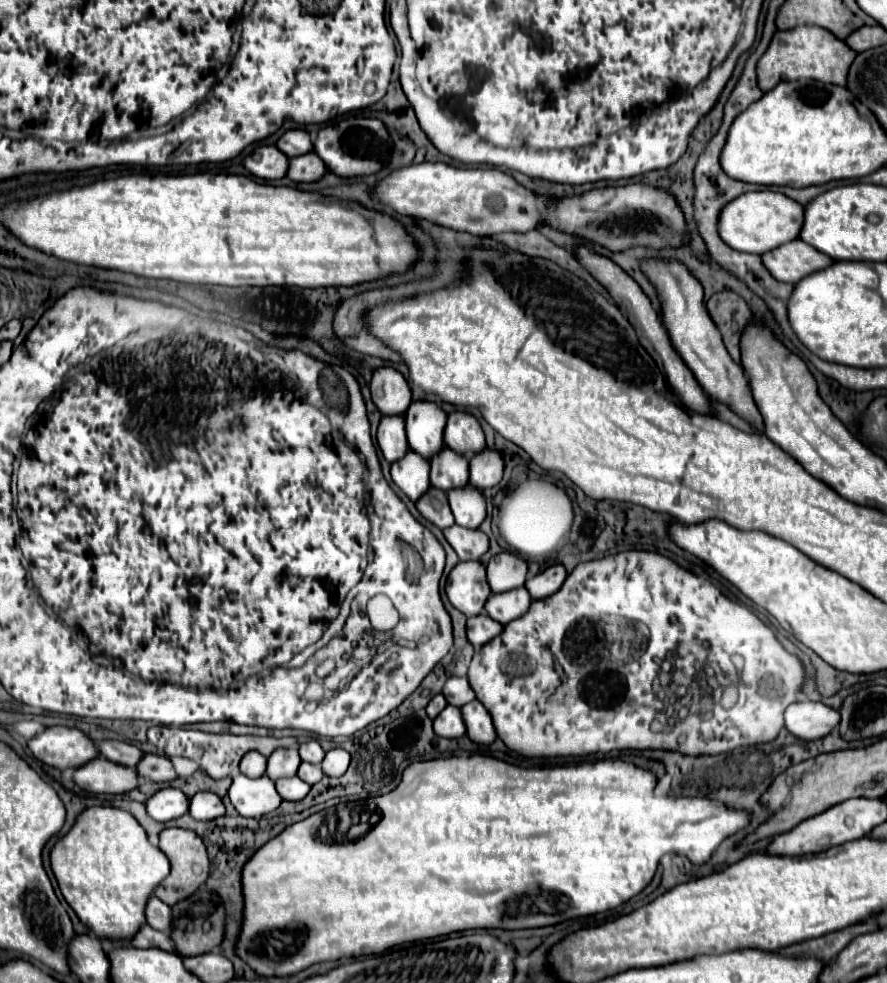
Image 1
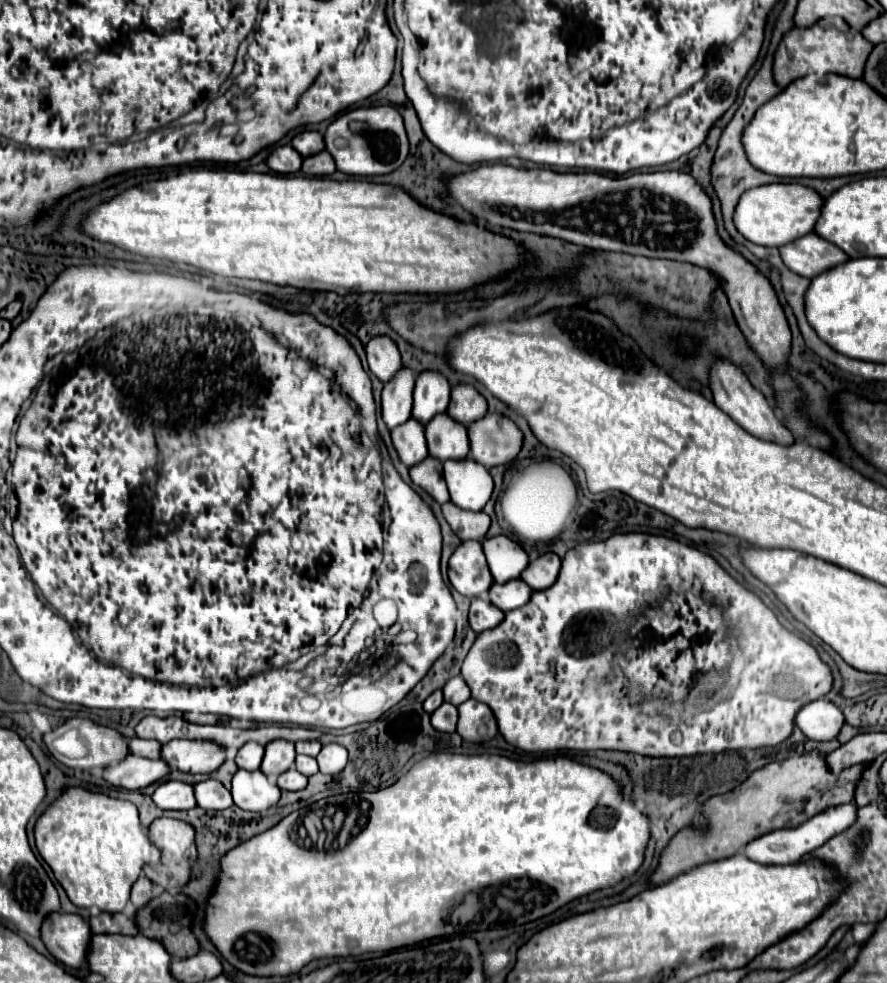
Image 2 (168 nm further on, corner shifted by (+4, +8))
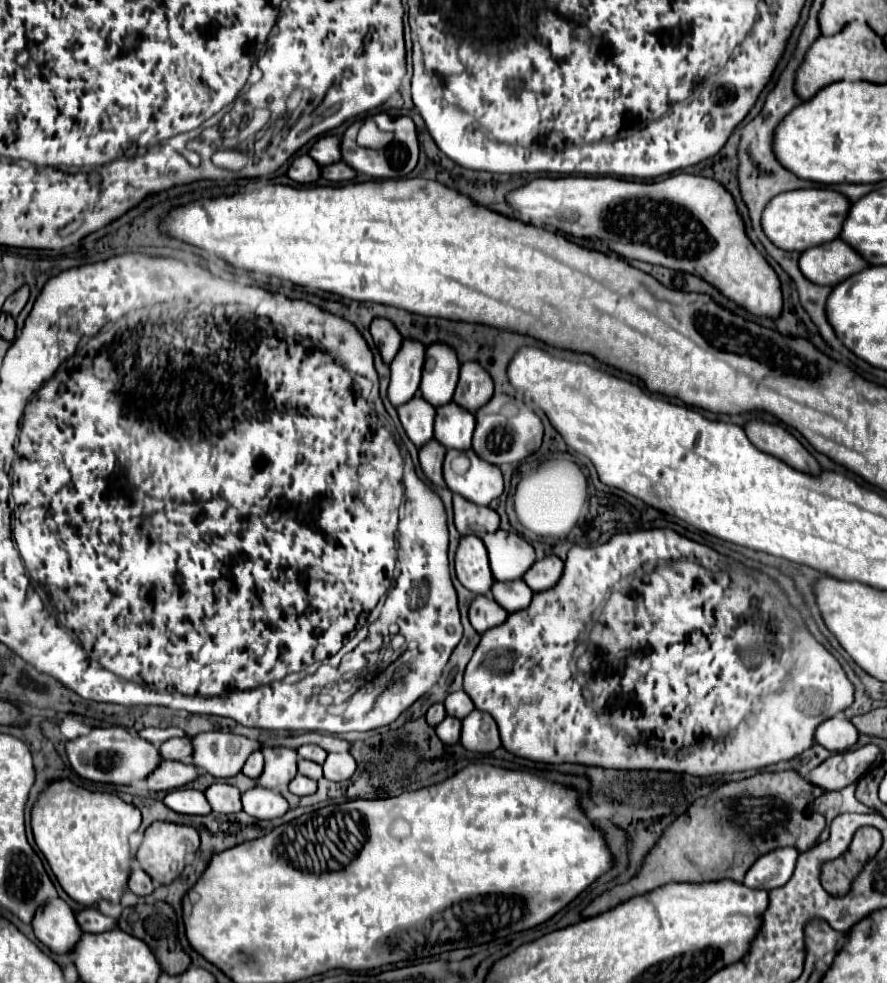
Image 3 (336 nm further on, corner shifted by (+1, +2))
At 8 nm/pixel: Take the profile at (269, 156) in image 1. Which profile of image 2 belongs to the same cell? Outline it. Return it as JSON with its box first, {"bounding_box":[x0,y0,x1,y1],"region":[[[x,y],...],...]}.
{"bounding_box":[268,146,304,174],"region":[[[280,146],[270,154],[268,166],[278,174],[294,174],[302,168],[302,160],[304,158],[298,152],[294,152],[292,146]]]}

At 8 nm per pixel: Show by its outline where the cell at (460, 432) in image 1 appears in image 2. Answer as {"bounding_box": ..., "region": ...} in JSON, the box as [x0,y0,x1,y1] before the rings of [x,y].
{"bounding_box":[448,384,488,424],"region":[[[456,384],[452,388],[452,398],[448,404],[448,414],[460,422],[470,424],[480,420],[488,412],[486,398],[470,384]]]}

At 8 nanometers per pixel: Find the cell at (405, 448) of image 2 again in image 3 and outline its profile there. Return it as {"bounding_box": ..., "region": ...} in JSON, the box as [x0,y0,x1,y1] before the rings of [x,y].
{"bounding_box":[397,394,435,448],"region":[[[419,394],[413,398],[413,402],[409,402],[409,406],[401,406],[401,410],[397,410],[397,412],[399,412],[399,420],[403,424],[407,438],[417,448],[421,448],[423,444],[427,444],[433,438],[435,410],[431,406],[425,406],[425,402],[421,402]]]}

